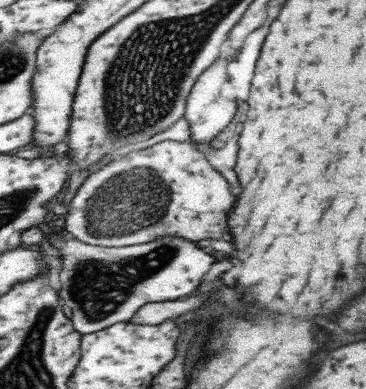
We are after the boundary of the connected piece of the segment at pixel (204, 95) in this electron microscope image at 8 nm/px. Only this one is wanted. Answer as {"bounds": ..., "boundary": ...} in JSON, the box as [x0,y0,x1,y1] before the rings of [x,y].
{"bounds":[183,54,235,148],"boundary":[[[229,54],[225,56],[219,56],[193,84],[189,96],[187,96],[187,102],[185,102],[185,114],[183,114],[183,120],[187,122],[187,144],[193,144],[197,148],[207,148],[209,142],[213,142],[233,120],[235,116],[235,104],[233,102],[227,102],[221,98],[221,86],[227,82],[227,66],[229,66]]]}

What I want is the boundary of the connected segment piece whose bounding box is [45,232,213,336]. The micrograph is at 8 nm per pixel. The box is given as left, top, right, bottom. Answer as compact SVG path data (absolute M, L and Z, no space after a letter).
M45 234L49 246L57 252L61 272L59 298L71 308L73 328L85 336L103 330L115 322L129 322L129 318L147 302L177 300L193 292L201 276L213 264L213 258L201 252L193 242L159 238L149 244L101 248L87 246L79 240L69 240L59 234Z

